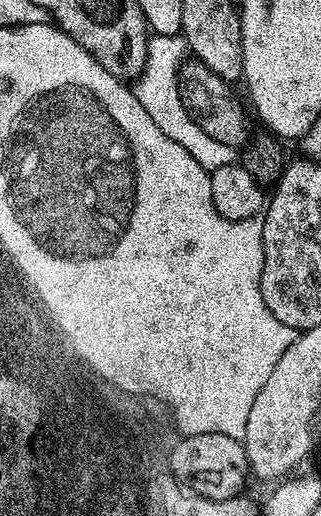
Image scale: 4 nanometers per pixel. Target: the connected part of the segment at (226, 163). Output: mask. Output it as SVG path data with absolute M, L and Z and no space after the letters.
M154 36L148 37L147 58L140 76L135 81L135 91L143 110L147 110L147 115L167 134L167 138L179 142L199 166L203 166L209 173L219 169L219 167L231 167L239 160L238 149L226 146L223 142L218 142L216 138L211 138L200 126L193 121L193 116L185 108L185 103L181 97L181 81L179 73L181 65L187 59L187 45L181 36Z

